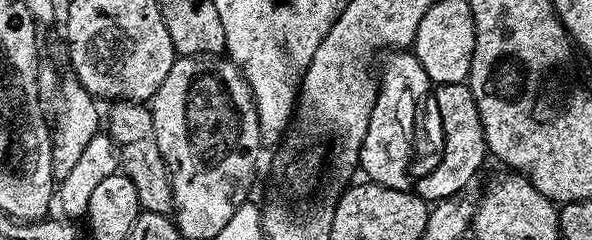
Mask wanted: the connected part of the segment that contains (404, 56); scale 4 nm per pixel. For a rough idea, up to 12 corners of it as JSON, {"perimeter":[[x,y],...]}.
{"perimeter":[[397,49],[381,75],[359,167],[408,191],[417,106],[431,80]]}

